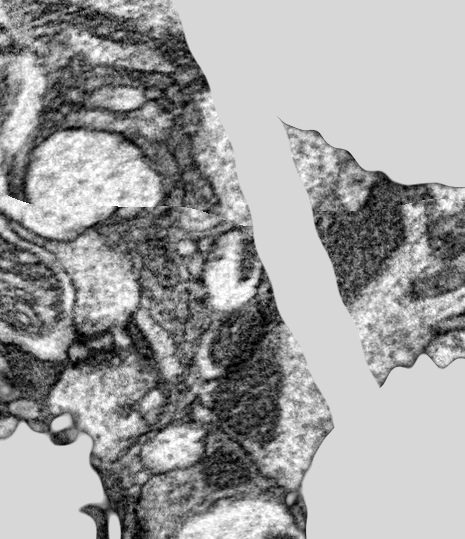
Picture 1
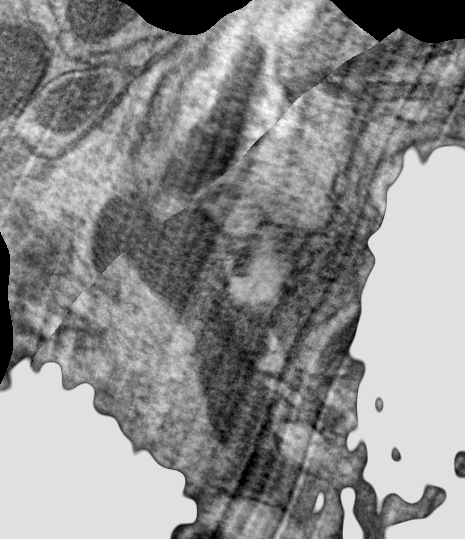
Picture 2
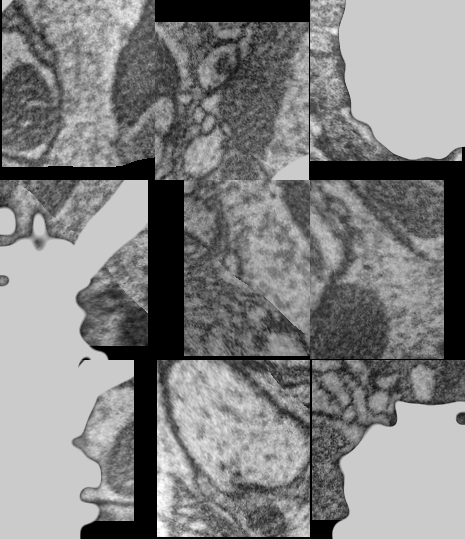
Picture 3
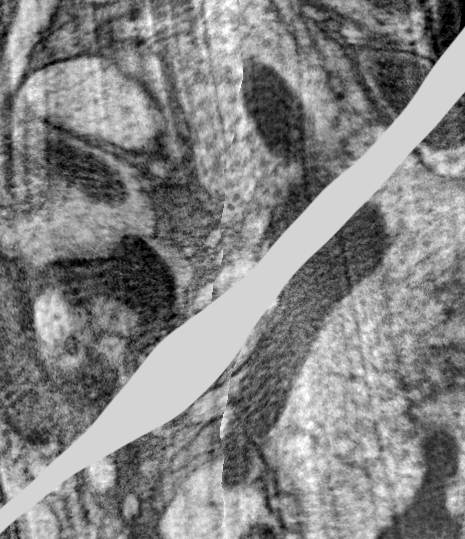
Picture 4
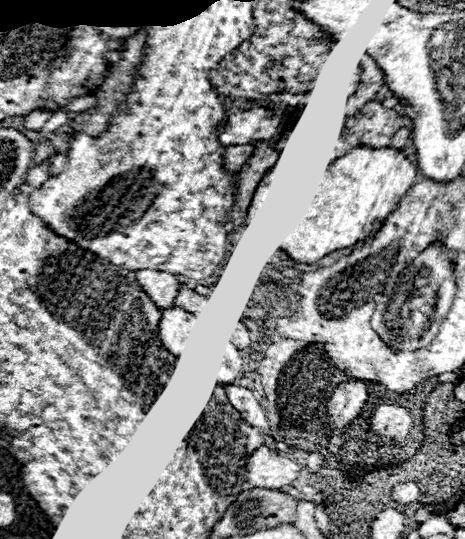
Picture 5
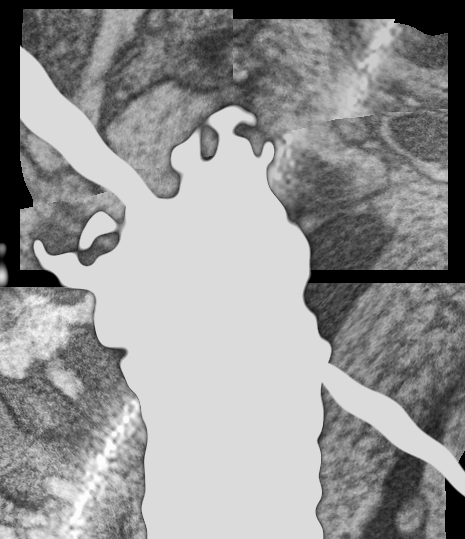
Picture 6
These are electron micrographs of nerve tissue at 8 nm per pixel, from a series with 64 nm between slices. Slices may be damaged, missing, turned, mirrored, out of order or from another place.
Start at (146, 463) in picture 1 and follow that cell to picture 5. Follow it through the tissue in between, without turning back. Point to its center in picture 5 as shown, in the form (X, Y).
(265, 469)

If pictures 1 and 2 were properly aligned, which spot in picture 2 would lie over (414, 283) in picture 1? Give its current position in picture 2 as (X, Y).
(116, 287)

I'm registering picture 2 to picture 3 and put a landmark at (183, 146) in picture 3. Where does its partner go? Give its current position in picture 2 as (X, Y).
(323, 430)

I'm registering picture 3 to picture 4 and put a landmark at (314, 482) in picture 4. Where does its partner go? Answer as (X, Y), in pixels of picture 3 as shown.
(64, 12)

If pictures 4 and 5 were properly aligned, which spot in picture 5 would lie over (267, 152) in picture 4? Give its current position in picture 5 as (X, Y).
(138, 224)

